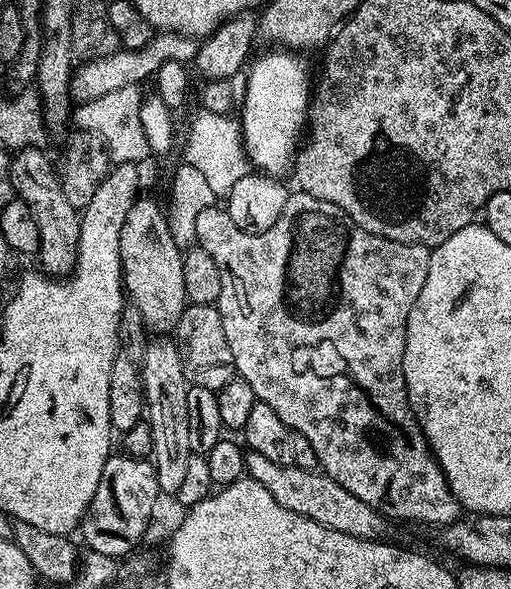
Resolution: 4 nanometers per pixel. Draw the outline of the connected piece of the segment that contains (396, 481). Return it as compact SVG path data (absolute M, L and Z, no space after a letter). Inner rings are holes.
M292 192L288 195L288 203L282 212L282 216L278 216L278 220L274 224L274 228L270 228L266 232L258 232L251 234L242 228L238 228L238 224L234 224L234 220L230 220L227 209L223 205L215 204L202 209L195 223L194 232L196 233L195 241L206 252L210 252L210 256L214 256L214 264L218 264L218 272L222 272L222 292L220 298L214 303L217 310L222 316L222 329L226 332L226 344L230 344L230 352L234 356L234 364L236 365L236 373L239 377L246 380L246 384L250 384L250 388L254 388L254 396L257 402L265 402L270 404L270 408L274 408L274 412L278 412L278 416L282 416L282 420L293 432L306 436L310 440L310 445L314 448L314 453L319 462L319 469L328 477L334 479L338 484L342 484L342 488L346 488L346 492L354 492L354 496L358 496L358 500L366 500L366 504L370 504L370 508L380 511L381 514L389 519L405 518L408 522L426 522L430 526L443 528L449 522L459 522L462 518L462 507L458 499L454 496L454 492L450 492L446 476L442 472L442 468L436 462L436 457L432 454L432 450L428 446L426 436L422 432L422 428L418 424L418 420L412 411L412 403L408 401L408 385L406 384L406 376L404 375L404 353L406 352L406 324L410 316L410 308L414 308L414 300L418 300L418 292L422 292L422 284L426 284L426 276L428 275L428 255L429 247L409 244L407 242L395 242L389 238L383 238L377 234L366 232L358 224L354 224L354 220L350 220L350 216L346 216L346 212L342 212L342 208L338 208L334 204L326 204L326 200L318 200L314 196L303 192ZM280 278L284 278L284 302L280 302Z

